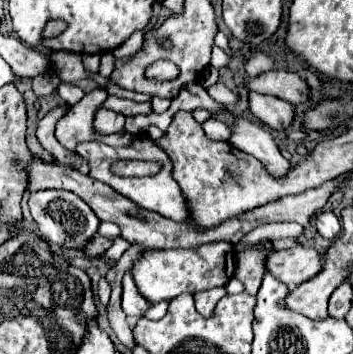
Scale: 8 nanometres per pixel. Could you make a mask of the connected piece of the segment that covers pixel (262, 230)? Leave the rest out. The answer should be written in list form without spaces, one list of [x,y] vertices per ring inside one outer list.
[[[270,223],[270,225],[260,225],[252,229],[248,235],[244,235],[242,241],[278,241],[278,239],[296,239],[302,235],[302,225],[298,223]]]

